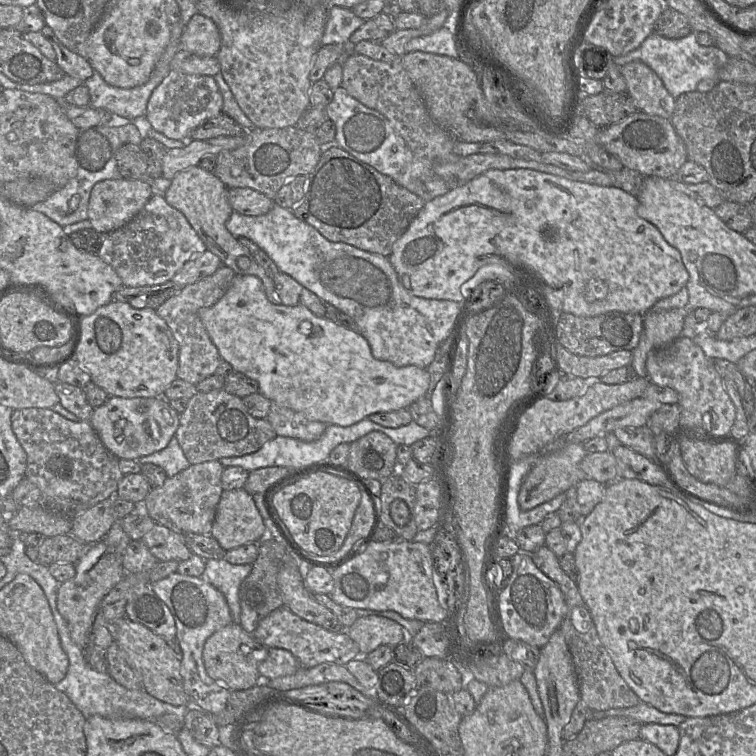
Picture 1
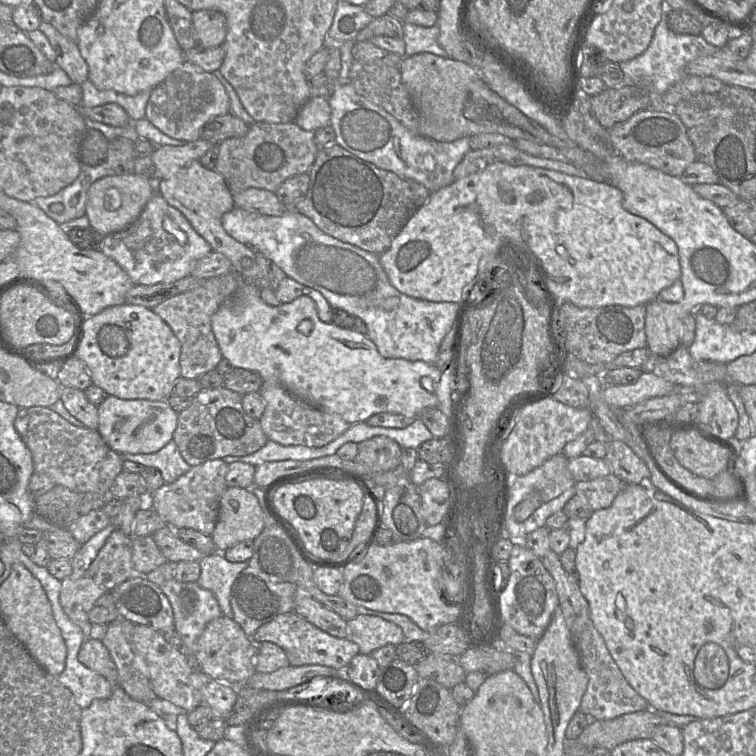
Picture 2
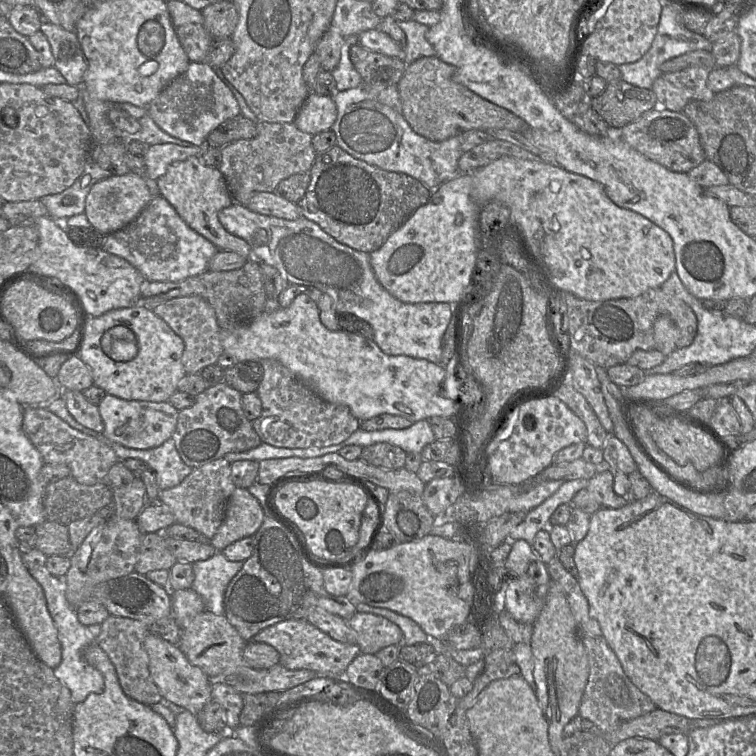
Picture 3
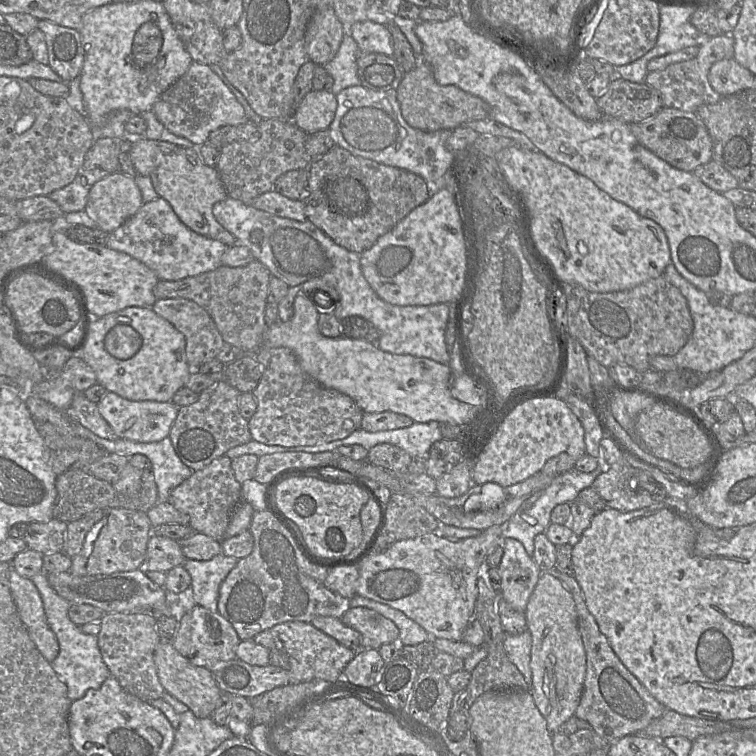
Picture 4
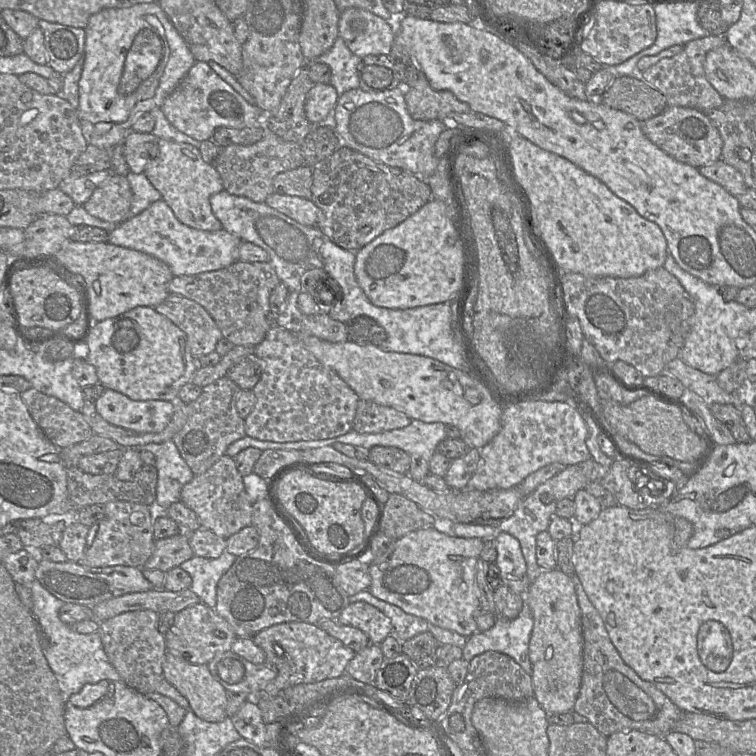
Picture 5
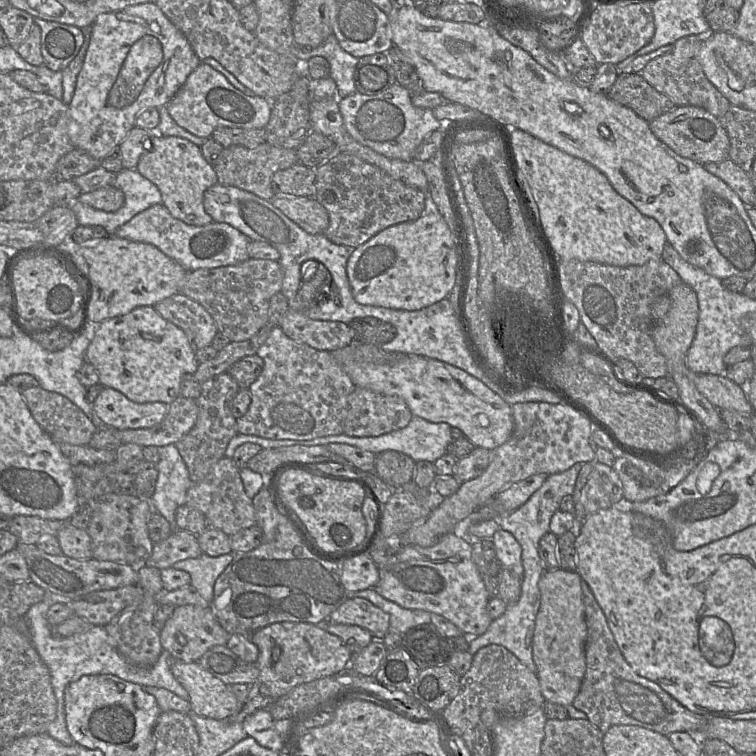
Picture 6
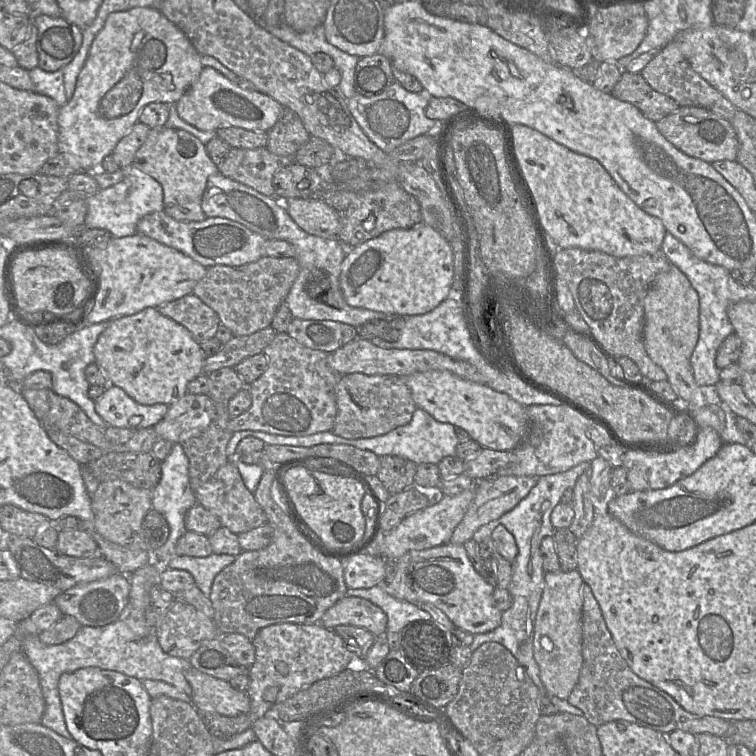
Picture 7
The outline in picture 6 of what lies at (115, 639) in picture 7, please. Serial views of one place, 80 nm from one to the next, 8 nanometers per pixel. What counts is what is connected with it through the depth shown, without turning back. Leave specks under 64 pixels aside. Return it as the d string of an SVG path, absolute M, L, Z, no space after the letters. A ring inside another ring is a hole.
M45 591L43 600L31 606L22 619L16 623L6 624L16 627L24 634L28 634L33 646L50 671L51 684L57 701L56 718L50 723L47 730L47 733L52 738L66 746L75 743L66 726L64 690L68 684L77 681L84 675L111 674L142 687L153 686L167 689L183 700L189 701L187 691L172 674L171 665L174 659L164 649L154 665L149 668L140 668L129 664L110 644L108 633L104 626L93 626L84 633L74 634L69 637L53 635L54 627L47 620L47 612L52 605L66 601L59 595Z

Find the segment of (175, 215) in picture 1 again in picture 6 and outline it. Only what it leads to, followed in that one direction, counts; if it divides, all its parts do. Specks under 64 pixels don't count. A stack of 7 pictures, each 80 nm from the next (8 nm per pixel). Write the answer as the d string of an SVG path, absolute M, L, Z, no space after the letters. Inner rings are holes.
M162 203L135 215L120 226L114 235L151 244L178 262L186 271L236 265L246 261L249 259L248 245L251 241L249 237L227 223L213 221L205 226L188 225L174 218Z

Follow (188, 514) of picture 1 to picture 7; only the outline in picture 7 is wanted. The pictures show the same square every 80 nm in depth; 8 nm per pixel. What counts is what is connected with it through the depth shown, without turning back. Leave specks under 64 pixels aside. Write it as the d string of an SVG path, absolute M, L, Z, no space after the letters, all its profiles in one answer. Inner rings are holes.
M228 462L218 469L218 471L195 492L197 504L216 515L222 527L228 528L235 534L247 532L251 529L265 525L267 516L257 502L254 493L244 484L237 466L233 462Z

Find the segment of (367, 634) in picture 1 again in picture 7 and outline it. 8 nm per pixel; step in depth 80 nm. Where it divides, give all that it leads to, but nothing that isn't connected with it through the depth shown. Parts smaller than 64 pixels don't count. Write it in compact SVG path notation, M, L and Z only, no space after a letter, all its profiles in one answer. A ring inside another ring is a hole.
M345 595L322 616L320 623L334 629L339 625L362 627L375 636L384 636L387 631L387 615L368 599Z

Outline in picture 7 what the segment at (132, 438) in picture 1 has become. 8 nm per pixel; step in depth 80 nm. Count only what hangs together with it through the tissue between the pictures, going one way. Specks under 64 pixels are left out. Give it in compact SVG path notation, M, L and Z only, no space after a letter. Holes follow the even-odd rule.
M108 385L105 388L103 395L95 401L95 411L108 426L132 430L154 427L165 417L170 406L163 403L142 405L120 387Z

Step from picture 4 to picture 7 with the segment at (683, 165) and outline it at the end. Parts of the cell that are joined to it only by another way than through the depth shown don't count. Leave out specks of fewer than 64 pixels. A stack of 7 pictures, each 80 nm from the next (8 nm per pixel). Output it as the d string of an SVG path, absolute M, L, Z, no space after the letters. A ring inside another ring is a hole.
M697 106L680 107L655 122L659 133L684 154L705 161L734 161L738 152L738 139L731 122L713 112Z

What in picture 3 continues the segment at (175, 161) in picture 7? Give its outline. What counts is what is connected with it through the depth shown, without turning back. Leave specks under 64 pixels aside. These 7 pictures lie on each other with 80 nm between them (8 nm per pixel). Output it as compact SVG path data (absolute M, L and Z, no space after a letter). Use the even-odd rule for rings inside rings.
M192 156L171 164L156 183L160 195L173 206L185 223L212 242L218 250L233 251L247 260L253 258L247 242L229 233L219 222L218 212L229 207L234 200L218 168L206 166L199 156Z

